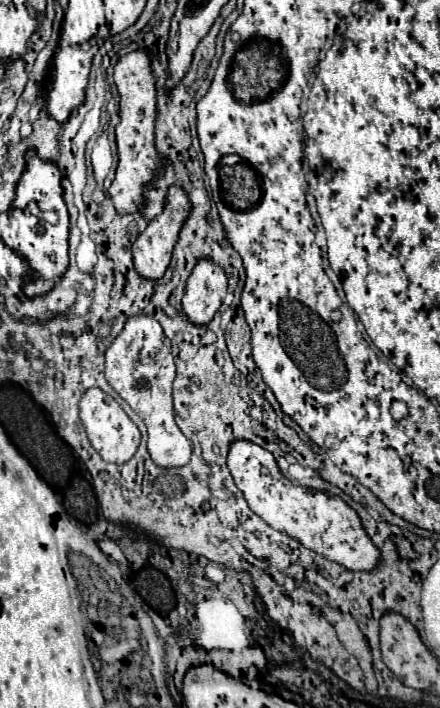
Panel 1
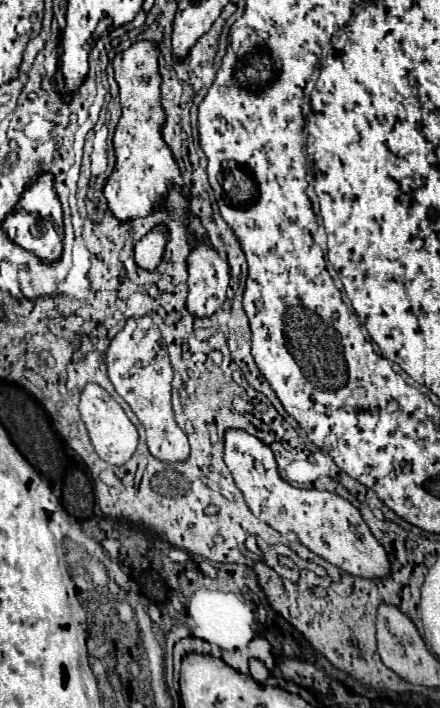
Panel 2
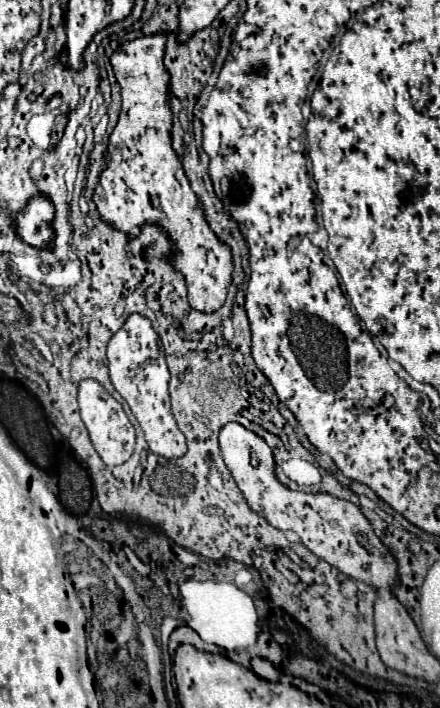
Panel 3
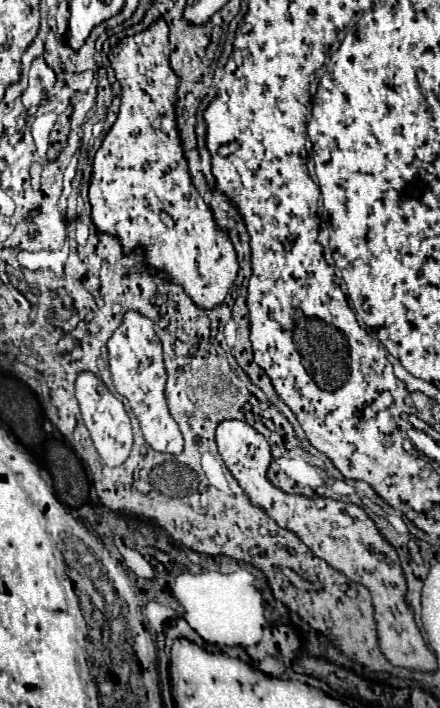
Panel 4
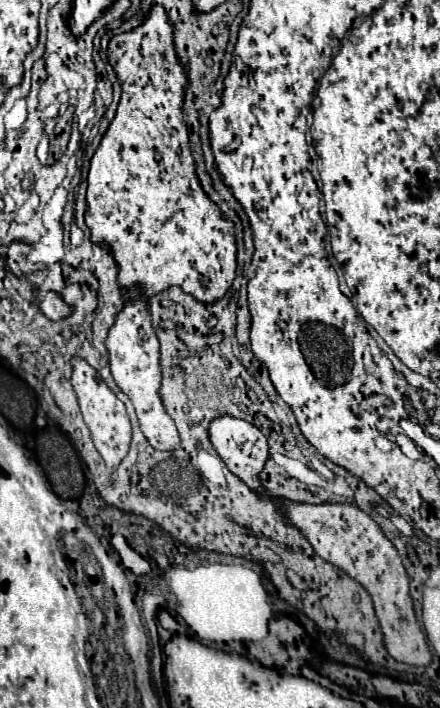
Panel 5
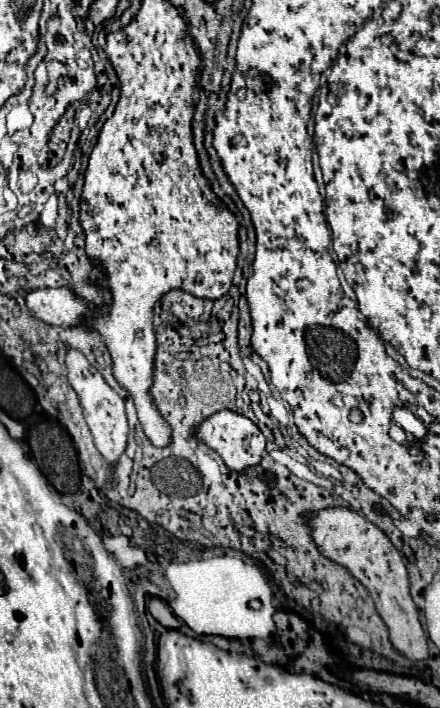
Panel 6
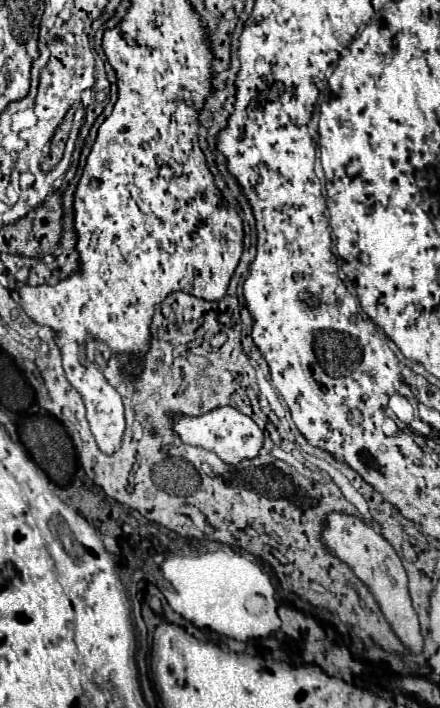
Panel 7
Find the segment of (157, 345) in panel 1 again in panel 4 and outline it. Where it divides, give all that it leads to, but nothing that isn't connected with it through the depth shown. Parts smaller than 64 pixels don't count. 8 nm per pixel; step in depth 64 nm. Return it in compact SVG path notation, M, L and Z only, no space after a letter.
M126 314L118 330L108 340L108 356L110 356L114 386L118 394L128 398L130 408L140 422L146 442L156 452L180 454L184 450L184 438L168 410L166 392L164 392L168 374L162 360L162 344L154 332L154 324L140 314Z

